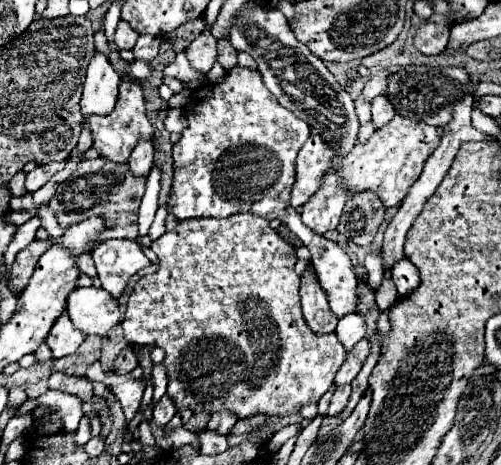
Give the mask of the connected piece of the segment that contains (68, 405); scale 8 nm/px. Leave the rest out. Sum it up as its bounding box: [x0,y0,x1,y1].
[17,390,83,432]

